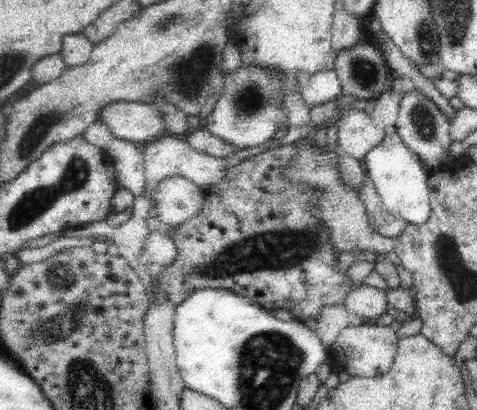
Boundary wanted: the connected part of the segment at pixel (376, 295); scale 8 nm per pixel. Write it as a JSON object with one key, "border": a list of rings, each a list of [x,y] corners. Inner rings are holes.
{"border":[[[360,284],[348,293],[345,308],[356,316],[378,319],[387,313],[387,290]]]}

